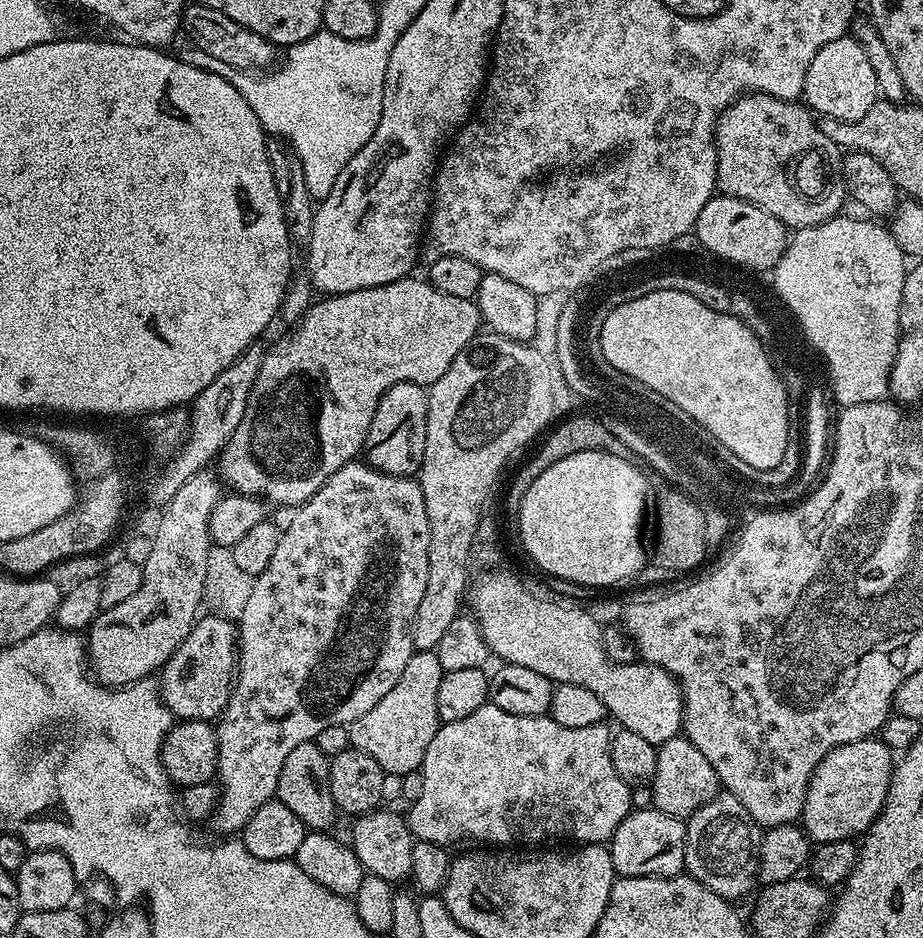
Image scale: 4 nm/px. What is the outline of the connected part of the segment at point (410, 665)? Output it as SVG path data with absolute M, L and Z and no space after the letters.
M413 651L410 662L406 662L406 670L402 670L402 678L394 682L390 694L386 694L378 706L366 710L362 718L347 725L349 745L362 750L362 754L370 754L370 758L374 758L374 762L378 762L389 777L401 778L419 769L426 758L426 746L430 746L430 741L441 726L438 718L438 685L444 673L435 651Z

